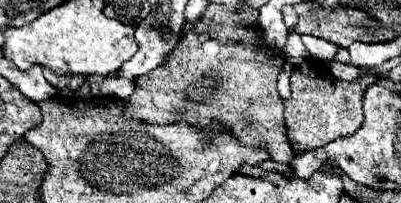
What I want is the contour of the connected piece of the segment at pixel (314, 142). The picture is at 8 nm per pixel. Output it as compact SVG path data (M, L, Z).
M313 58L295 66L291 74L291 98L283 100L287 136L293 152L299 154L305 150L313 150L341 136L357 132L363 124L361 96L377 80L379 78L375 74L363 74L355 82L341 82L329 72L329 64Z

